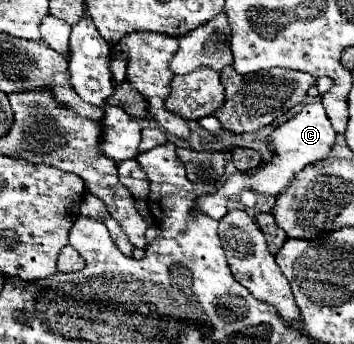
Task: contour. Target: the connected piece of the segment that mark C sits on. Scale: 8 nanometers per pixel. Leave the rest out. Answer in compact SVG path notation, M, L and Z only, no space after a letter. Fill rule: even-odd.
M320 102L304 106L294 118L280 124L270 134L270 142L274 144L274 152L276 152L276 158L270 162L270 166L260 166L252 172L232 174L230 178L226 178L226 182L222 184L222 188L216 194L206 194L206 196L198 198L198 210L212 216L214 220L220 220L228 212L228 208L226 208L228 196L240 194L246 188L252 188L256 194L266 196L266 198L278 196L290 184L290 180L296 172L300 172L308 164L314 164L318 160L322 160L324 156L328 156L328 152L334 146L334 138L336 138L336 132L334 132L334 128L332 128L326 112L324 112L324 106Z

